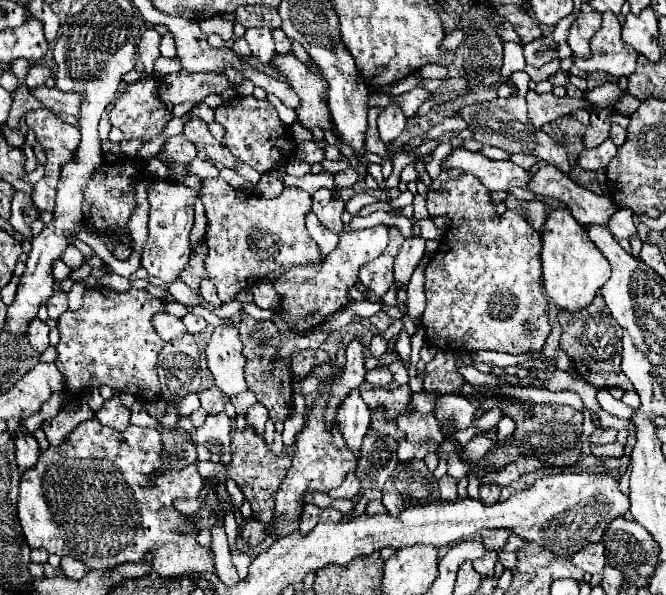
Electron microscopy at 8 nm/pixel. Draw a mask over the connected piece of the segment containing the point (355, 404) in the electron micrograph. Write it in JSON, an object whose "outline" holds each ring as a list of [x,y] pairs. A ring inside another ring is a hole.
{"outline":[[[352,389],[338,407],[338,421],[342,423],[342,435],[346,435],[346,443],[354,447],[360,455],[362,439],[370,425],[370,409],[360,397],[360,389]]]}

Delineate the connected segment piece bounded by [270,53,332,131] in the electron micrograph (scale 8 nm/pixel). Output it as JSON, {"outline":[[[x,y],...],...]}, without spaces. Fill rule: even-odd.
{"outline":[[[292,53],[274,55],[270,65],[276,75],[282,75],[288,87],[300,97],[300,107],[296,109],[296,123],[304,125],[306,129],[320,127],[324,131],[332,131],[332,115],[324,99],[330,85],[322,75],[320,67],[316,67],[314,61],[304,63]]]}

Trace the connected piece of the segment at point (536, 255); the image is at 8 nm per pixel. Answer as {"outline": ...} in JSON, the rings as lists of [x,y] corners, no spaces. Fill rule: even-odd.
{"outline":[[[470,173],[446,181],[436,191],[428,191],[426,203],[432,215],[446,215],[450,219],[450,227],[426,267],[426,311],[422,325],[428,343],[450,353],[488,349],[520,355],[542,351],[552,329],[548,321],[548,303],[542,293],[542,235],[532,229],[522,211],[506,211],[498,215],[490,191],[486,191],[486,187],[482,187],[482,183]]]}

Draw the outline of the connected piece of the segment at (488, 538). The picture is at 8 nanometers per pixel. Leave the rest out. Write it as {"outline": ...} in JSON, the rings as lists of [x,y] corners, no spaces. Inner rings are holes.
{"outline":[[[486,529],[486,531],[480,531],[480,537],[486,543],[486,547],[490,547],[490,551],[496,551],[498,547],[506,545],[510,531],[506,531],[506,529]]]}

